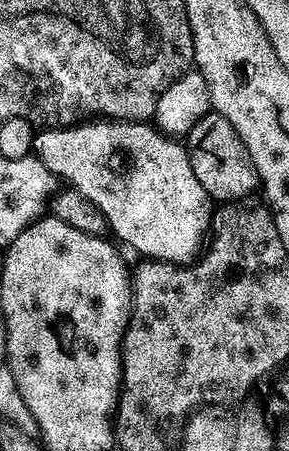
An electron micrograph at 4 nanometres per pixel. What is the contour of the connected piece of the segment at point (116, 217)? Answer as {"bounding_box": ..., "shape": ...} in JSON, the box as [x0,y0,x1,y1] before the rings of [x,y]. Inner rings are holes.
{"bounding_box":[33,119,213,265],"shape":[[[87,119],[82,123],[73,125],[65,125],[62,127],[47,127],[42,131],[36,132],[35,144],[33,146],[34,156],[38,157],[41,163],[45,163],[45,167],[49,167],[49,171],[60,182],[66,183],[76,193],[80,193],[85,199],[89,199],[89,203],[93,203],[93,207],[97,207],[97,211],[107,221],[107,228],[113,234],[116,242],[124,241],[127,245],[132,245],[137,252],[143,253],[144,258],[153,261],[169,261],[174,265],[185,265],[194,262],[200,256],[201,250],[205,245],[205,238],[208,236],[211,228],[211,219],[213,216],[213,202],[207,196],[205,187],[201,187],[201,183],[197,183],[197,175],[193,175],[193,167],[189,163],[189,155],[186,148],[176,138],[166,137],[155,128],[154,124],[144,123],[141,121],[112,121],[110,119]]]}

